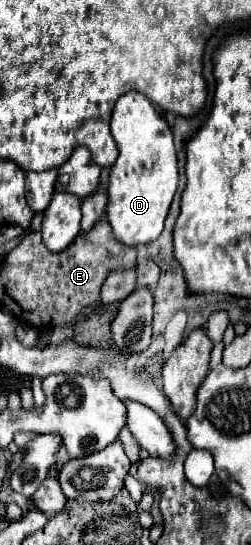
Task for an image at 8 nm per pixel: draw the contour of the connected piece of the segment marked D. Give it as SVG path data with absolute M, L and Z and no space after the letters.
M130 91L118 99L110 127L120 155L110 169L106 215L116 239L130 247L146 245L162 233L170 203L178 189L180 171L174 135L154 103L138 91Z

